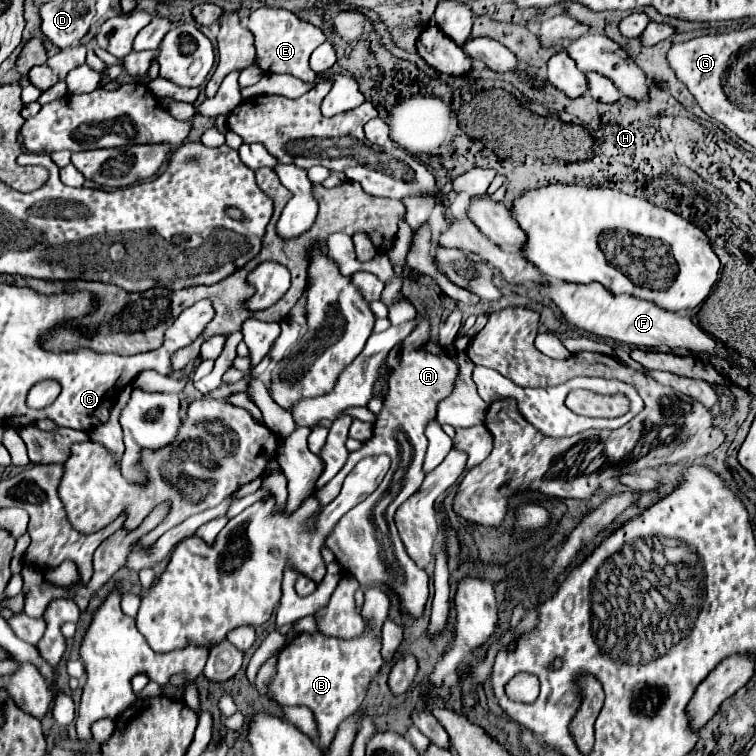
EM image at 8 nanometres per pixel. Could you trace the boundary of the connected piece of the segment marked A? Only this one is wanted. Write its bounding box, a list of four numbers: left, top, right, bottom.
[316,314,458,618]

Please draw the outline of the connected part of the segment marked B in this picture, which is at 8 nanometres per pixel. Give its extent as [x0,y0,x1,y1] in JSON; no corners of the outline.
[270,588,390,748]

